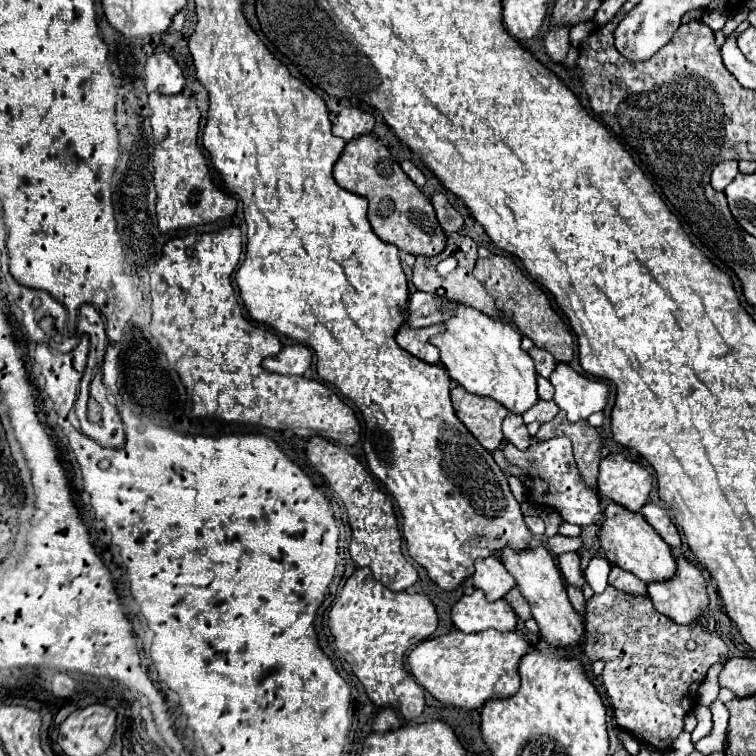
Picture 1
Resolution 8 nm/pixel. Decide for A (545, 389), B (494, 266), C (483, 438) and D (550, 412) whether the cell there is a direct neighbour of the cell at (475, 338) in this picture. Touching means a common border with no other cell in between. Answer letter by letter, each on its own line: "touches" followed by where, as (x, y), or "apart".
A: touches (536, 388)
B: touches (514, 325)
C: touches (482, 396)
D: touches (531, 407)

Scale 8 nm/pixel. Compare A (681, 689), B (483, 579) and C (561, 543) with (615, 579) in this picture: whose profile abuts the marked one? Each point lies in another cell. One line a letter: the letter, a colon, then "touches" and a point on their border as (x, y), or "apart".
A: touches (626, 591)
B: apart
C: apart

